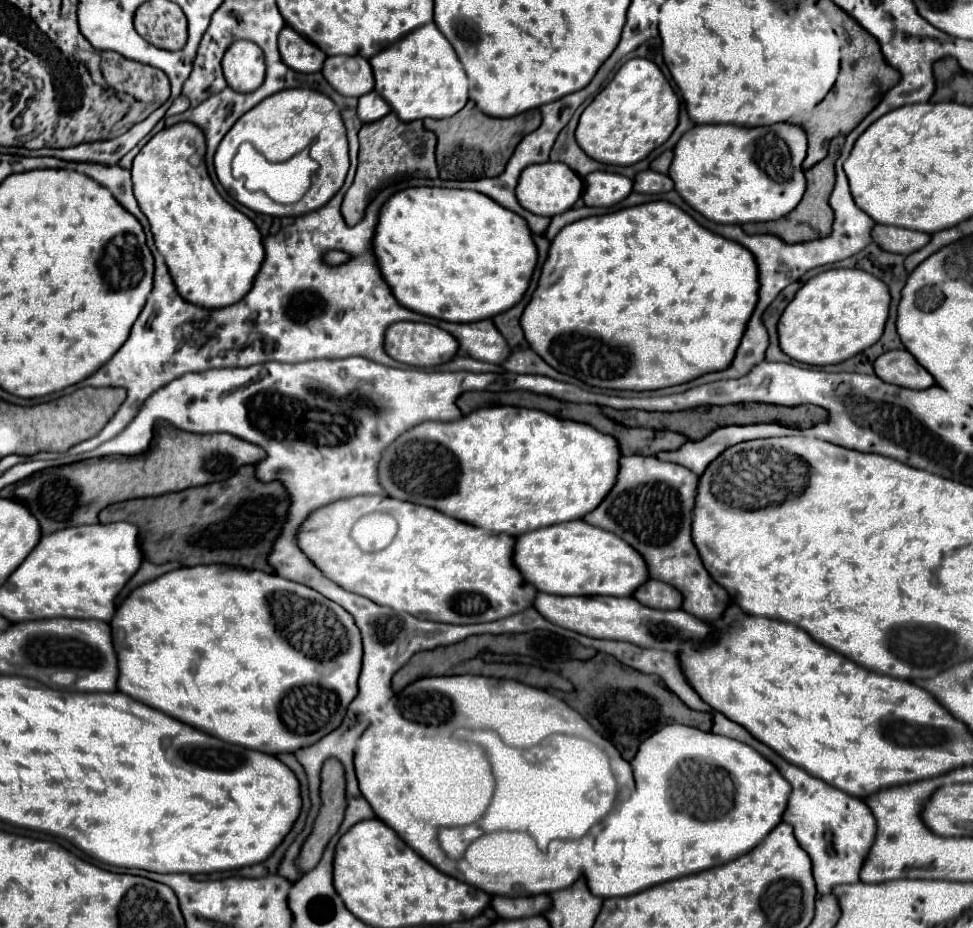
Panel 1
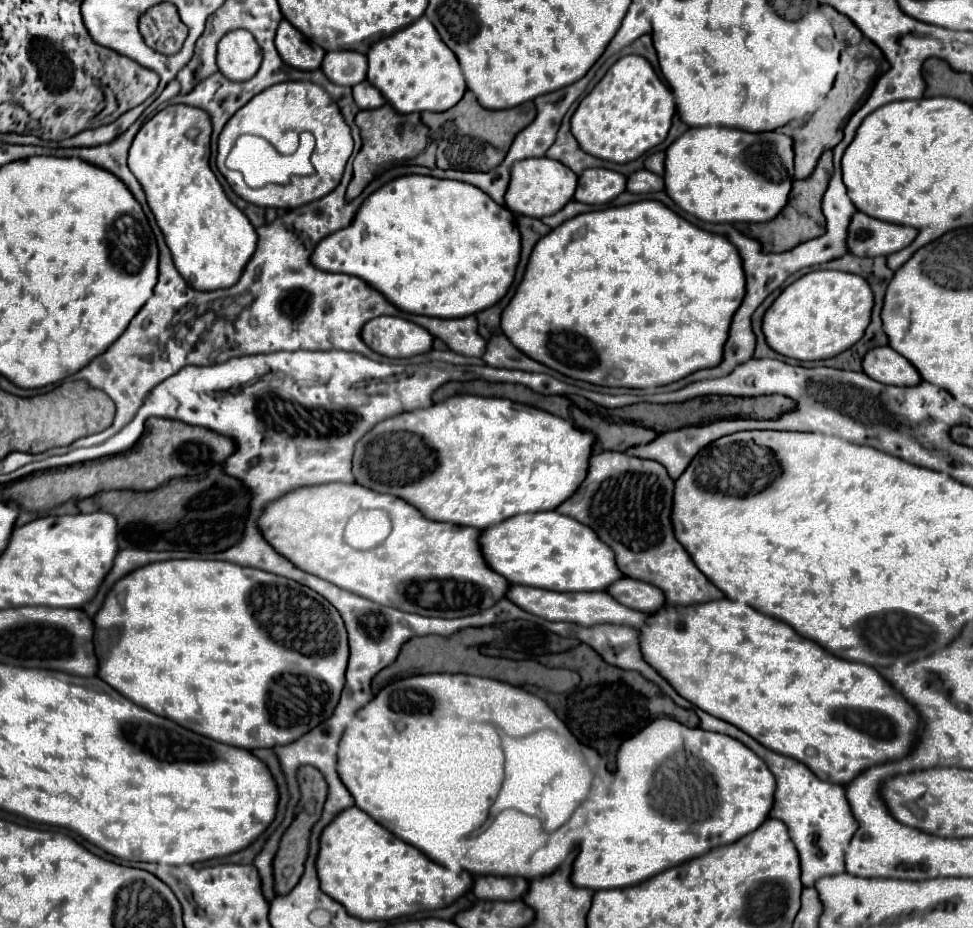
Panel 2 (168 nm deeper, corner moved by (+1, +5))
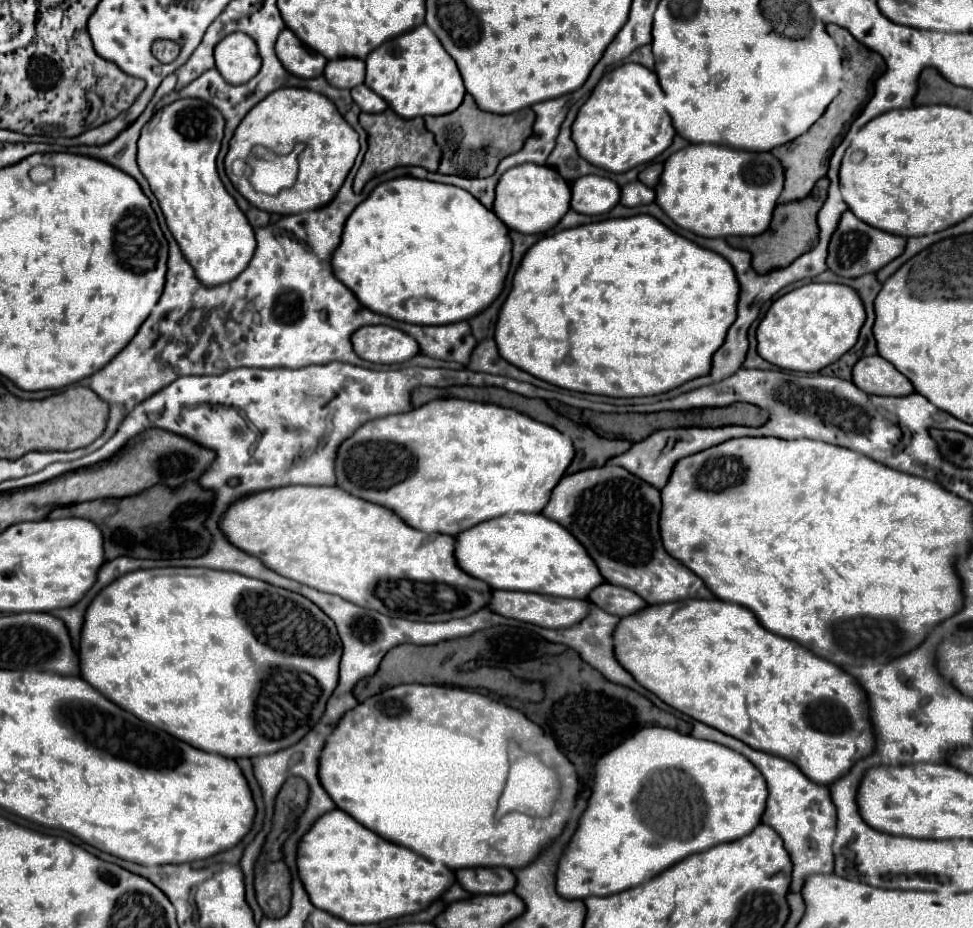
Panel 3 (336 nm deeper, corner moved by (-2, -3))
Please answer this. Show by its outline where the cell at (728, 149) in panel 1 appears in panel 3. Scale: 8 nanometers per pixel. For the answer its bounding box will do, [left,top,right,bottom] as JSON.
[655,144,783,238]

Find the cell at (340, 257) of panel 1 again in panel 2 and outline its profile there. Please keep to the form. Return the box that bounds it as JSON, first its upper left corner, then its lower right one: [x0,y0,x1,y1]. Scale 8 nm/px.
[312,176,522,318]

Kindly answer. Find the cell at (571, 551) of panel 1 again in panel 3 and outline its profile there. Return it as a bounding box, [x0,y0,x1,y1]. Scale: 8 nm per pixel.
[457,514,605,614]

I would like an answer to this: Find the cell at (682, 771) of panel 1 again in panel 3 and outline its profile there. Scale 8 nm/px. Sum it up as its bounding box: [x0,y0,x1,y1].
[557,726,765,900]

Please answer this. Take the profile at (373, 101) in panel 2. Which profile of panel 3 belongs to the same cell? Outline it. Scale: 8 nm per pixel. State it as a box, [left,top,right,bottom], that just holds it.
[351,84,387,114]

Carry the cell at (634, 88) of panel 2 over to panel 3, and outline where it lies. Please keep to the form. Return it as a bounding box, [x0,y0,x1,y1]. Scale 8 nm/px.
[573,64,675,172]

